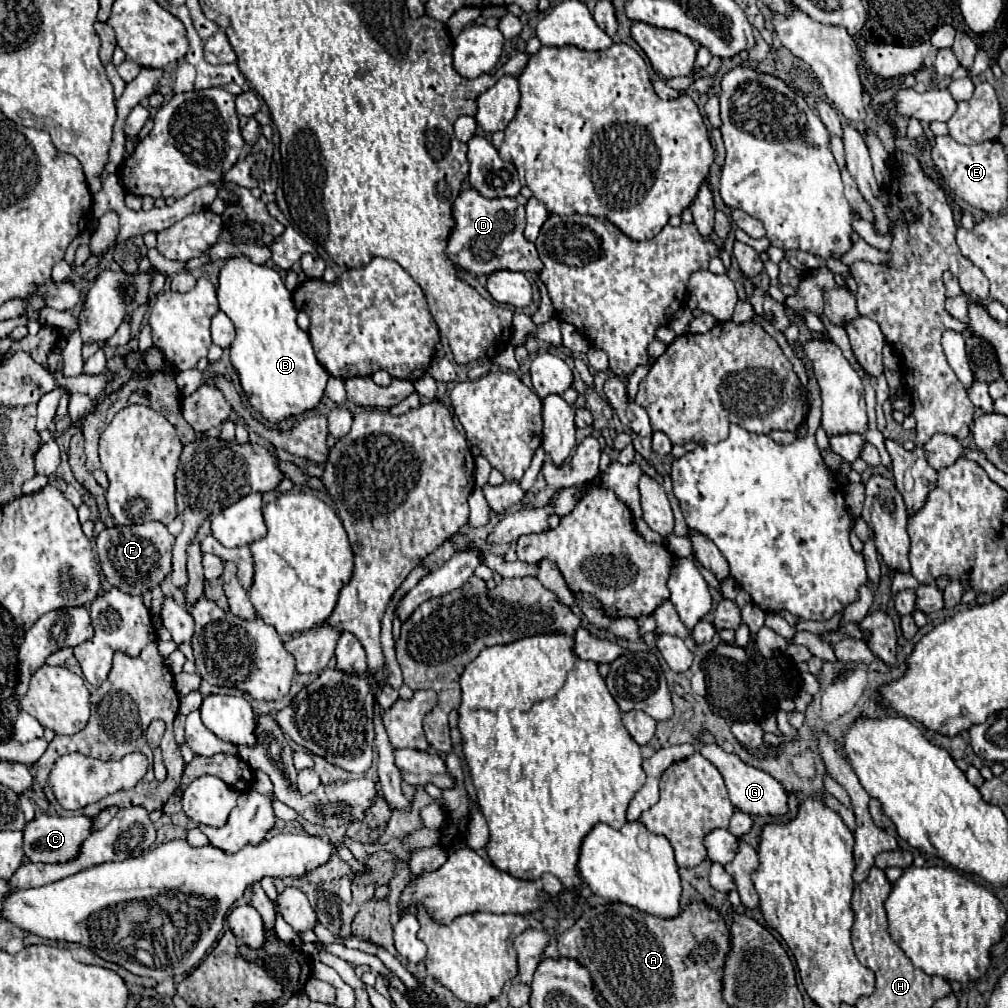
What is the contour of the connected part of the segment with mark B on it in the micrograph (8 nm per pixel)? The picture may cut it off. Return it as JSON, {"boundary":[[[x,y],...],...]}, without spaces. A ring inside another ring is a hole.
{"boundary":[[[247,257],[227,259],[219,275],[217,297],[219,297],[219,309],[235,323],[237,337],[231,343],[231,365],[239,375],[241,387],[247,395],[247,403],[271,423],[279,423],[293,415],[315,409],[325,393],[325,383],[329,379],[329,373],[317,361],[309,335],[295,323],[297,309],[293,307],[291,293],[287,291],[279,273],[267,265],[255,265]]]}

